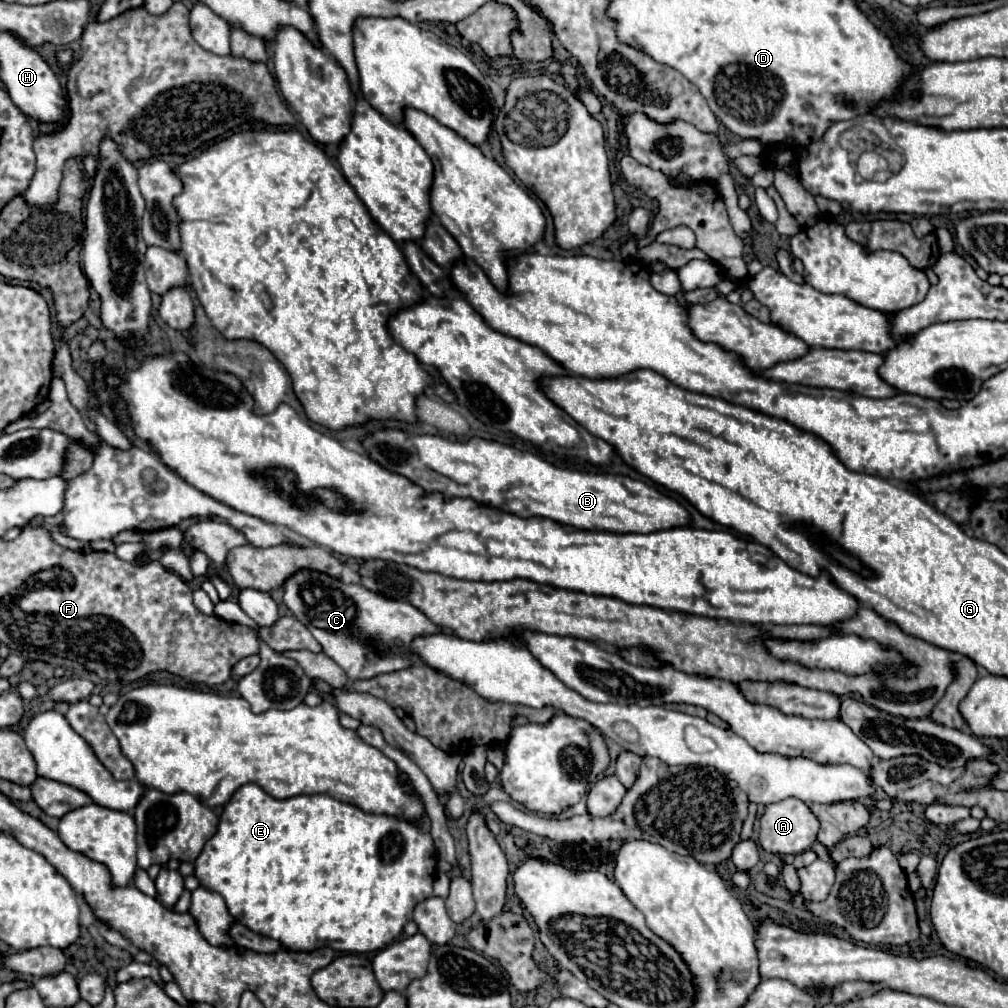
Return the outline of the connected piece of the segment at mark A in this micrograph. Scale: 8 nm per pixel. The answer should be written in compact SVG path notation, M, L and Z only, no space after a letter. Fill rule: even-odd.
M785 798L781 802L769 804L759 822L761 822L761 826L759 826L761 848L765 852L777 854L777 856L787 856L787 854L795 856L795 854L809 850L809 846L817 840L817 832L819 832L819 820L813 816L813 812L807 808L807 804L797 798Z

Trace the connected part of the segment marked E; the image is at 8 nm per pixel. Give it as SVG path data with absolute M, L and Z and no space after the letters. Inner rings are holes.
M245 784L241 786L235 796L227 802L217 834L205 844L203 852L195 860L195 876L199 878L203 888L209 888L213 892L219 892L229 912L235 916L237 922L245 924L247 928L255 932L263 932L263 936L271 936L279 940L287 950L311 950L311 948L333 948L337 952L353 952L353 954L369 954L385 948L393 940L397 940L403 934L405 922L413 918L413 910L419 902L433 896L433 878L437 872L437 856L435 846L431 838L431 820L429 816L423 816L419 824L411 824L409 820L401 820L397 816L387 814L371 814L363 812L361 808L353 804L345 804L341 800L331 798L329 794L311 794L311 796L293 796L285 800L277 800L263 792L257 784Z

